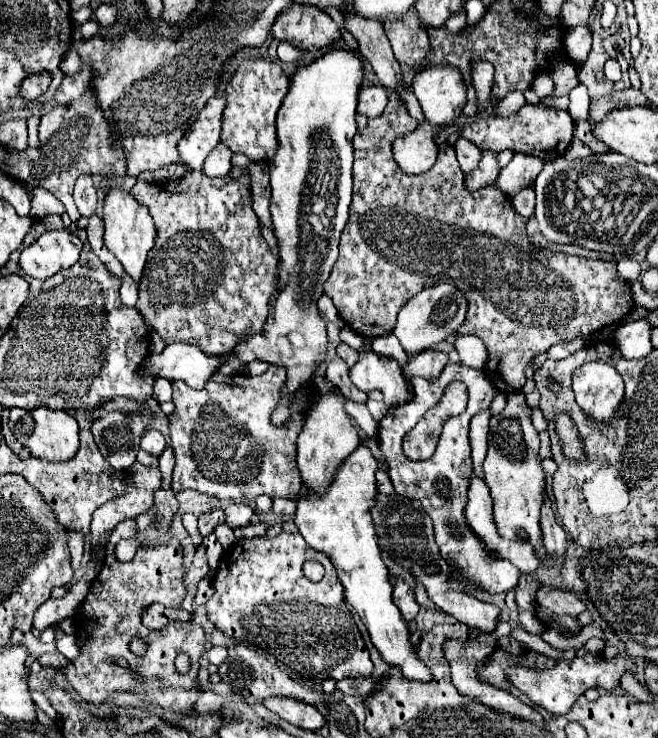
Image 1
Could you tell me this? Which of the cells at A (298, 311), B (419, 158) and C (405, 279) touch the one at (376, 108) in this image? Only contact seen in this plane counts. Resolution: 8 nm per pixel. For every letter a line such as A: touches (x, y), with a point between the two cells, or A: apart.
A: touches (357, 99)
B: apart
C: touches (383, 111)

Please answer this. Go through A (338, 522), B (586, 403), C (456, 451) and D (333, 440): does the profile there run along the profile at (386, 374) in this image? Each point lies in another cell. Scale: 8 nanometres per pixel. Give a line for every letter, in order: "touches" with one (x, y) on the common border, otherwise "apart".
A: apart
B: apart
C: touches (408, 400)
D: apart

